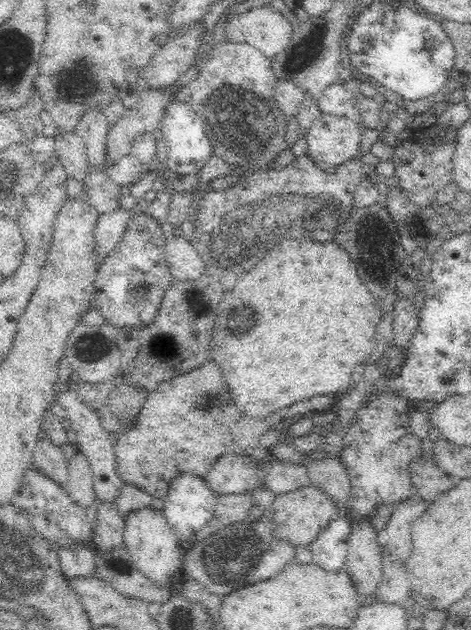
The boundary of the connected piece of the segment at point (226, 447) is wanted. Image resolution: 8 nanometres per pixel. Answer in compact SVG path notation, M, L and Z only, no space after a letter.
M205 363L198 369L160 383L160 385L156 386L156 390L148 392L148 398L136 417L136 425L124 434L114 434L112 436L112 438L116 438L113 443L114 456L117 473L120 480L122 480L123 486L132 485L143 493L148 493L152 498L164 499L172 479L180 476L180 473L190 473L204 480L208 469L212 467L212 463L217 461L219 457L226 454L236 454L237 456L248 453L255 454L261 449L258 442L260 437L272 432L272 428L283 420L303 414L327 412L344 395L344 393L339 393L310 397L306 401L298 401L298 403L294 403L290 407L280 409L270 417L250 419L250 417L238 413L238 409L234 409L232 395L230 395L228 387L226 387L226 383L222 379L224 377L222 377L222 371L220 371L218 365Z

